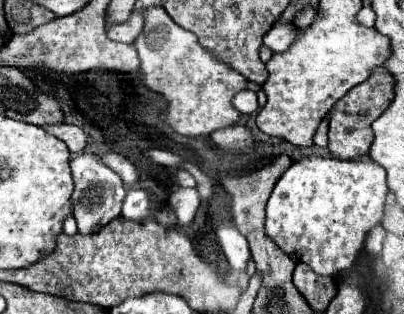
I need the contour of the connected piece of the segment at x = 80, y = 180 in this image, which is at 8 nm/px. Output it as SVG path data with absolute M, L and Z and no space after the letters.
M81 153L75 159L71 159L71 171L75 179L75 189L73 189L73 217L79 225L79 233L91 235L103 229L109 221L117 219L121 215L121 203L127 195L127 189L121 181L121 177L109 169L105 163L95 153Z

